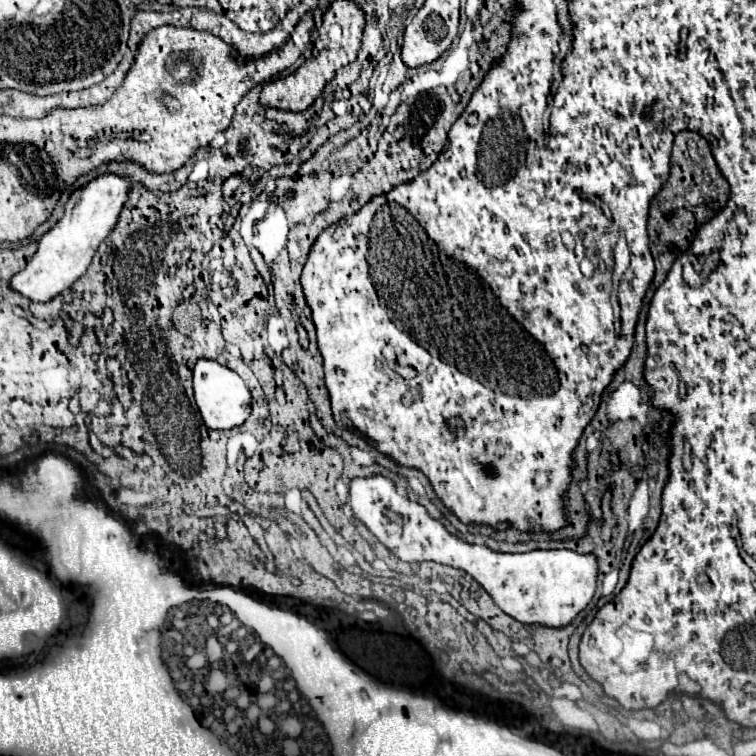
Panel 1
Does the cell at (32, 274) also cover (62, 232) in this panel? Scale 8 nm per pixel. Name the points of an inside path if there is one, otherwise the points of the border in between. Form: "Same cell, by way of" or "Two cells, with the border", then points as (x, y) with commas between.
Same cell, by way of (48, 253)

